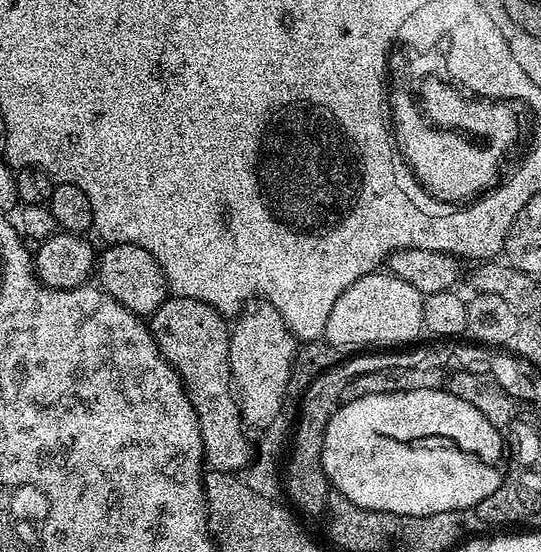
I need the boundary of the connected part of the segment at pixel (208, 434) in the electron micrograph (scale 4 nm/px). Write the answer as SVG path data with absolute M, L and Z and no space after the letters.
M173 295L166 298L163 305L159 305L159 309L148 320L148 324L159 353L177 370L177 376L181 379L187 397L199 417L199 429L201 430L203 449L205 450L205 463L214 471L244 472L251 463L251 441L249 445L249 439L244 435L246 432L243 430L239 400L233 386L233 374L229 364L229 333L231 327L226 316L220 315L215 308L203 301Z

